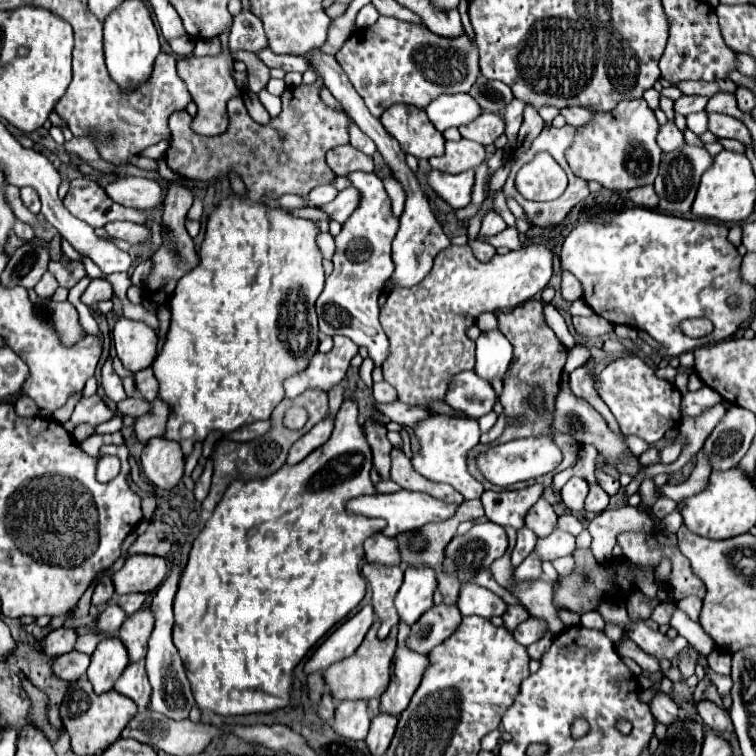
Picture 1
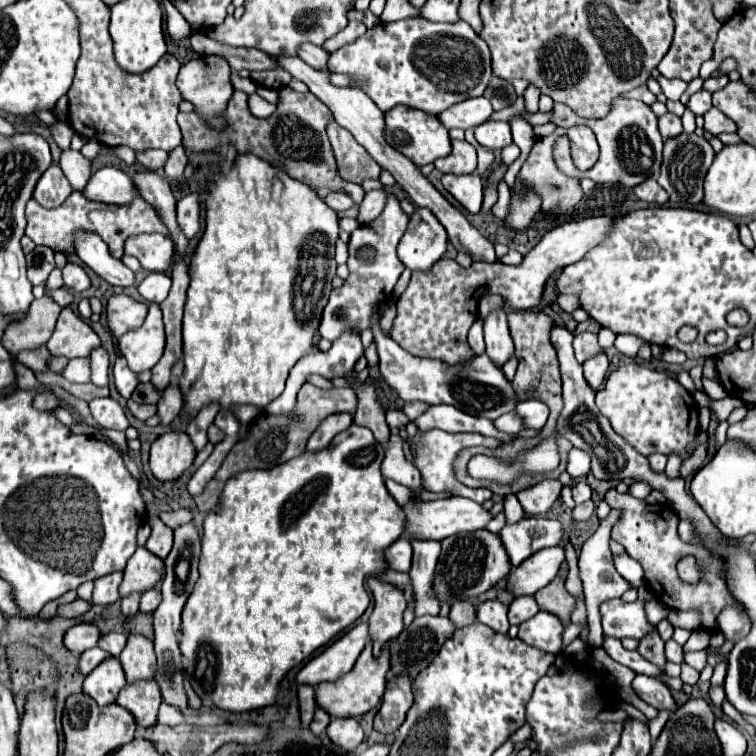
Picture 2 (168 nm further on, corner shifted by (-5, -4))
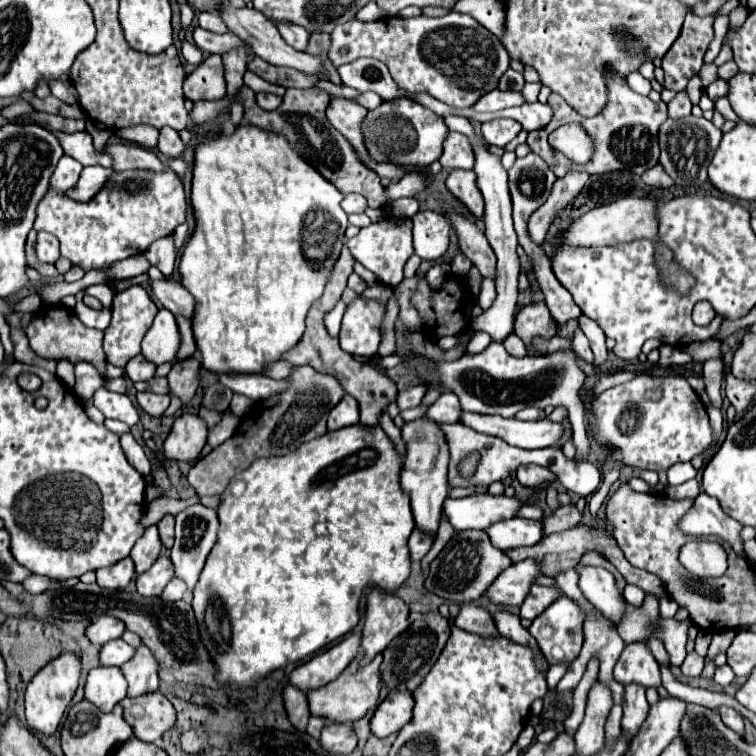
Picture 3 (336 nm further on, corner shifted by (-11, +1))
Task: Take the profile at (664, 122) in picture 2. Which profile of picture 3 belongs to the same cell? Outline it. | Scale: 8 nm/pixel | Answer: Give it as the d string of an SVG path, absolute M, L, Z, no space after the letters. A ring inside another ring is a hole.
M683 90L683 92L677 92L675 98L667 106L669 106L669 116L671 118L685 118L685 116L691 114L691 106L693 104L691 104L687 92Z

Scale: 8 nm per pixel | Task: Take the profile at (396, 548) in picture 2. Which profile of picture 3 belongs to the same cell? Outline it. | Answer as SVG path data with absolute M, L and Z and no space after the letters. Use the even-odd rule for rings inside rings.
M413 530L411 538L409 538L409 552L411 552L411 560L419 562L433 546L433 538L427 538L427 534L419 534L419 530Z

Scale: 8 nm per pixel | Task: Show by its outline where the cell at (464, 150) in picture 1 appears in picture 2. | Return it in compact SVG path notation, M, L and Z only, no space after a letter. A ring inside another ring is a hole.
M451 141L453 151L451 155L437 159L435 169L441 173L457 173L457 175L467 175L477 169L477 151L471 143L467 141Z

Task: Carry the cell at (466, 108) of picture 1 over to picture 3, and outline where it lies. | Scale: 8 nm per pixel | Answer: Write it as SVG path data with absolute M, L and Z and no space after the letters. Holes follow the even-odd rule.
M491 90L485 94L475 106L475 112L499 112L511 106L521 106L525 104L525 98L521 92L503 92L503 90Z

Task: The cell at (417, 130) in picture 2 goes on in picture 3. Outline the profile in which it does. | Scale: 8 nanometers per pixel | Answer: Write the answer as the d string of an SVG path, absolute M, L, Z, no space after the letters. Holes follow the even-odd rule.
M397 98L383 102L379 108L363 118L363 142L371 158L377 162L393 162L403 166L427 168L441 156L443 140L447 138L447 126L441 116L413 102L411 98Z

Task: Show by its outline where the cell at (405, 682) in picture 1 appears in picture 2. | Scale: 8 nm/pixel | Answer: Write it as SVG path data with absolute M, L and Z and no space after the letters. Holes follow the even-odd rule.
M395 675L393 679L387 681L383 705L375 715L375 729L379 733L383 735L395 733L401 727L409 707L413 705L411 685L413 685L413 679L407 675Z

